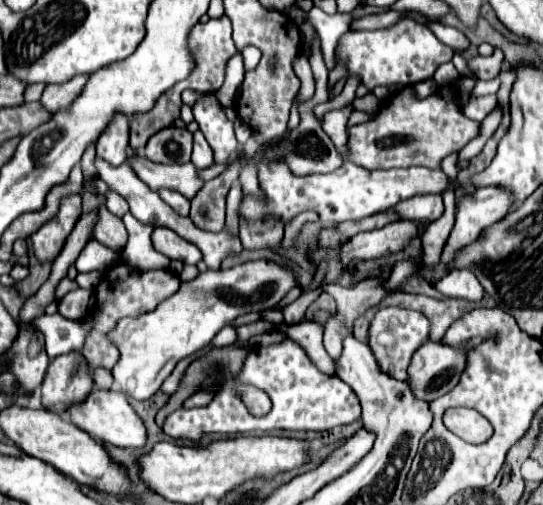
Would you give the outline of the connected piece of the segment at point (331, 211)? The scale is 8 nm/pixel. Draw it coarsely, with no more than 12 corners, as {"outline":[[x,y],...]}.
{"outline":[[262,162],[266,200],[240,216],[288,222],[316,210],[322,228],[362,220],[418,194],[442,194],[442,170],[410,166],[294,176]]}

